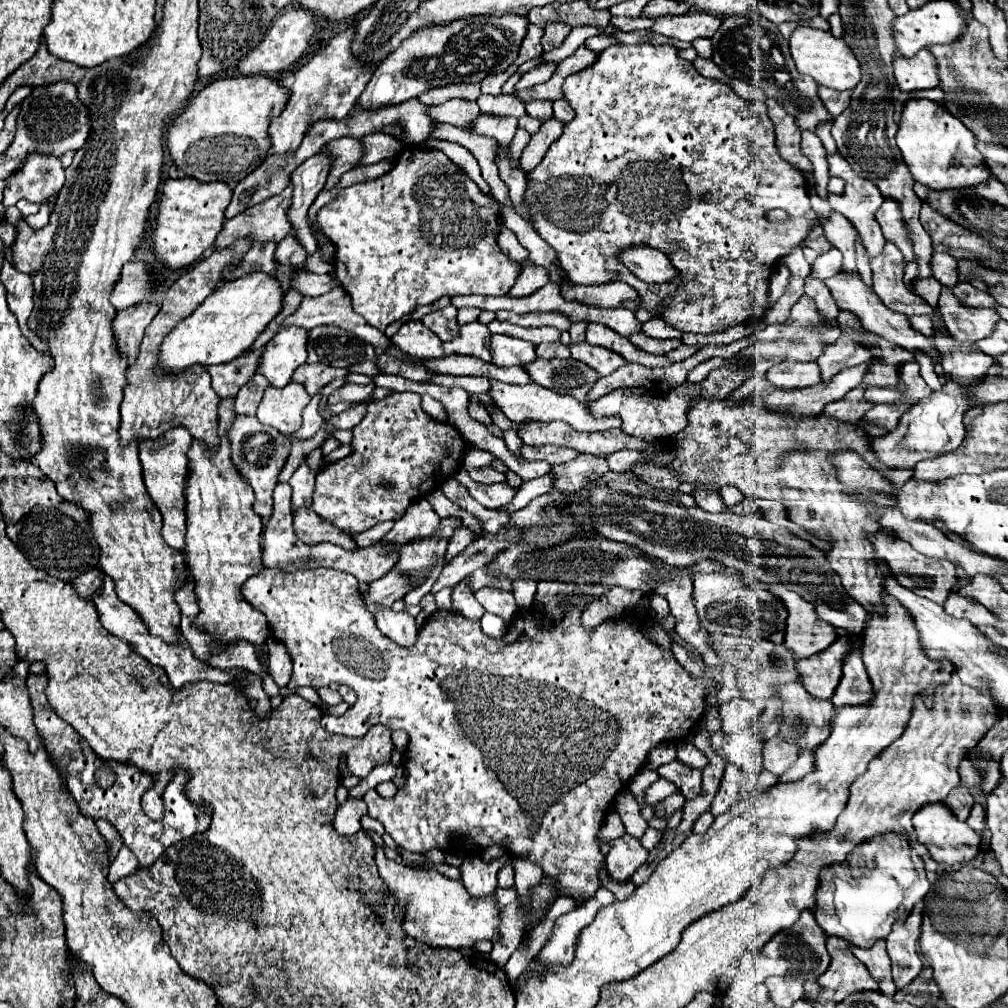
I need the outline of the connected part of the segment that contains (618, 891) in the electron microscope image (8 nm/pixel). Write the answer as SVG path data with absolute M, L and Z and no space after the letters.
M604 863L600 865L600 883L602 883L602 887L606 887L606 889L616 897L616 901L626 899L626 897L632 895L632 891L636 889L630 881L612 881L612 877L608 875Z

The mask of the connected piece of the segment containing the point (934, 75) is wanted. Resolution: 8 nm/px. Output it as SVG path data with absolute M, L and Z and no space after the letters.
M928 49L918 51L914 57L896 57L894 63L894 77L896 85L902 91L916 91L916 89L932 89L938 85L938 67L932 59Z

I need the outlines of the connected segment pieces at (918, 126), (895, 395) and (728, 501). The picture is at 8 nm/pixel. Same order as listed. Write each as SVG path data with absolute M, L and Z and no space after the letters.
M908 99L898 123L896 145L908 165L912 177L930 189L958 189L972 187L986 179L992 179L986 163L976 151L974 135L950 115L942 105L928 99Z
M900 381L900 389L868 389L866 397L874 403L892 403L898 401L902 397L902 381Z
M722 487L720 489L720 497L722 497L726 507L732 507L732 505L736 505L742 499L742 493L738 489L734 489L734 487Z

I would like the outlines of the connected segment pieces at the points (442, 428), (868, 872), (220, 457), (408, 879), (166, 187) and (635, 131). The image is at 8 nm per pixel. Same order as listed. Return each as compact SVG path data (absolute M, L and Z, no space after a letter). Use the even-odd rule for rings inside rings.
M392 393L382 401L368 403L366 417L354 427L352 439L354 453L328 463L316 475L316 491L314 491L314 511L336 529L344 531L346 535L358 535L382 521L398 521L406 507L416 499L426 495L430 489L438 487L442 481L454 475L462 465L466 443L460 439L460 433L446 423L434 421L428 417L420 407L420 395L416 393ZM382 481L390 481L392 487L384 487Z
M900 835L900 841L896 841L896 843L888 841L888 853L886 853L884 861L872 861L870 869L854 867L848 861L824 867L820 871L820 883L816 889L814 917L826 935L836 935L856 947L872 947L878 939L884 939L884 935L888 935L888 931L892 929L892 923L896 919L904 919L914 909L914 905L920 899L924 899L928 889L930 889L930 883L924 873L924 861L912 853L910 837Z
M226 399L218 405L218 435L222 439L220 449L208 451L202 449L198 441L192 443L190 457L190 475L186 481L186 515L188 515L188 533L186 533L186 559L190 575L196 583L196 597L200 603L200 615L196 625L210 635L230 639L248 639L262 651L262 645L268 639L266 615L252 607L240 593L240 587L252 575L258 575L262 565L262 519L252 511L254 495L248 483L238 475L236 467L230 461L230 443L226 431L232 425L234 401Z
M376 847L376 865L380 877L388 885L390 893L398 899L400 907L406 907L404 931L424 941L426 945L470 949L478 941L498 941L500 937L500 907L496 895L472 897L460 883L460 879L448 879L432 869L412 869L390 861L380 847Z
M166 179L154 209L152 251L156 261L168 269L184 269L198 261L212 247L224 225L224 211L232 191L224 183L200 183L198 179Z
M618 43L618 45L604 49L592 67L570 75L564 81L562 91L564 91L564 97L568 97L570 105L574 107L576 117L564 125L562 137L550 145L550 149L546 151L540 165L536 165L530 173L526 173L528 185L526 185L526 193L524 193L524 203L528 205L528 213L534 221L536 233L556 251L559 264L566 271L570 283L594 285L594 283L608 283L608 281L624 281L638 293L638 297L642 299L642 307L646 311L650 311L654 317L666 321L666 325L670 325L682 333L704 335L720 333L734 325L750 323L752 319L756 319L758 317L756 309L766 307L766 303L768 303L768 279L770 279L772 269L780 263L780 259L784 255L790 253L792 247L800 245L808 237L812 227L818 223L818 217L810 207L808 183L806 183L804 175L794 165L786 163L776 151L774 125L766 113L766 105L738 97L722 81L702 77L694 69L692 63L678 57L678 51L674 47L652 45L652 43L640 43L640 45ZM772 209L784 209L788 213L788 219L782 223L772 223L766 217L766 213ZM630 245L650 245L650 247L666 253L672 267L676 267L676 271L678 271L674 287L670 289L670 285L644 283L644 281L636 279L620 261L616 261L616 253L620 253L620 249L630 247ZM664 297L672 299L670 307L662 305ZM674 307L680 309L682 315L674 315Z

